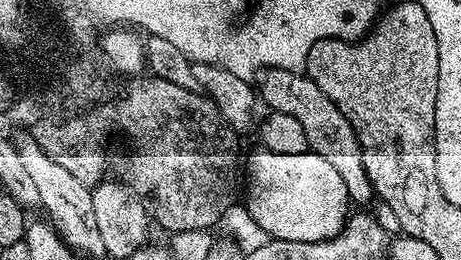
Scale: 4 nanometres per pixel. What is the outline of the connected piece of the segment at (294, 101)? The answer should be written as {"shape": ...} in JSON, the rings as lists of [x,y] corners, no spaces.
{"shape":[[[267,69],[257,78],[256,93],[261,104],[263,101],[267,105],[267,110],[292,115],[292,119],[296,119],[300,127],[304,127],[304,136],[310,144],[309,152],[324,155],[324,159],[328,159],[328,163],[336,167],[336,172],[340,174],[340,179],[344,179],[350,200],[355,206],[366,207],[370,200],[375,200],[374,185],[364,167],[354,128],[348,123],[344,111],[340,111],[340,107],[336,107],[336,103],[332,103],[332,99],[328,99],[328,95],[324,95],[324,91],[320,91],[320,87],[316,87],[316,83],[312,83],[312,79],[305,72]]]}

